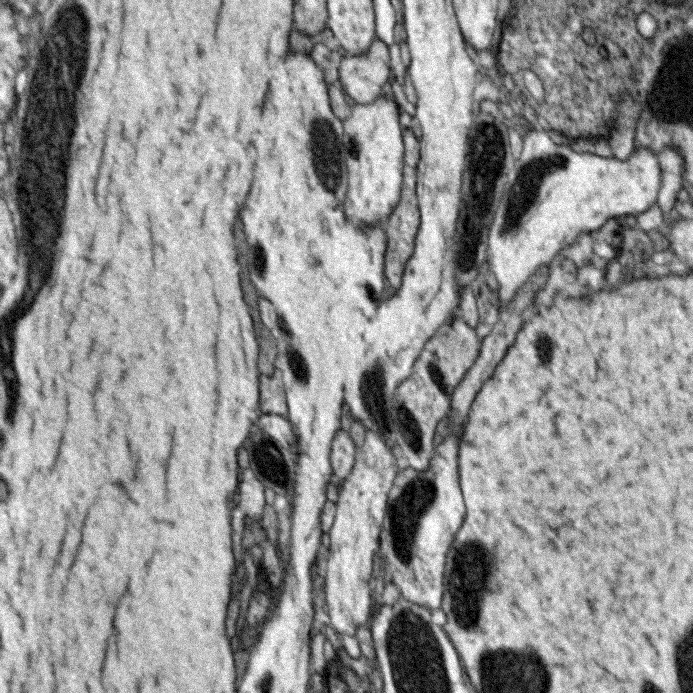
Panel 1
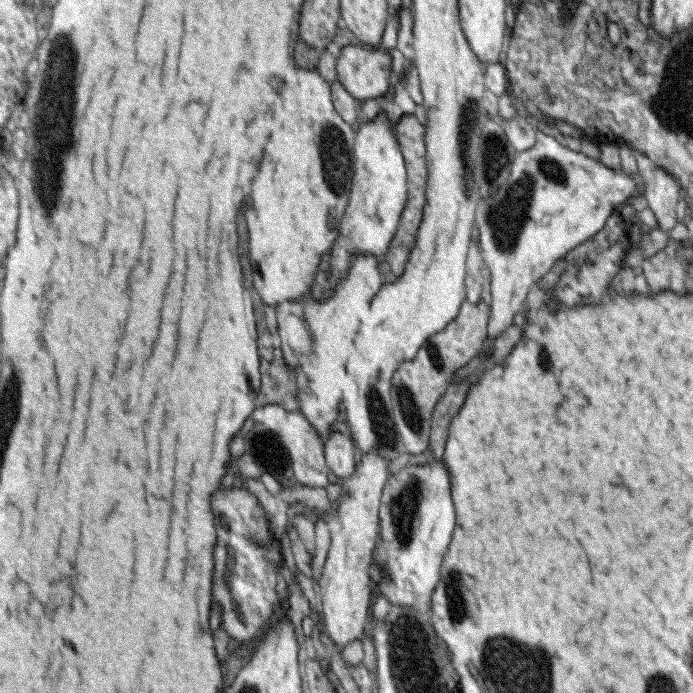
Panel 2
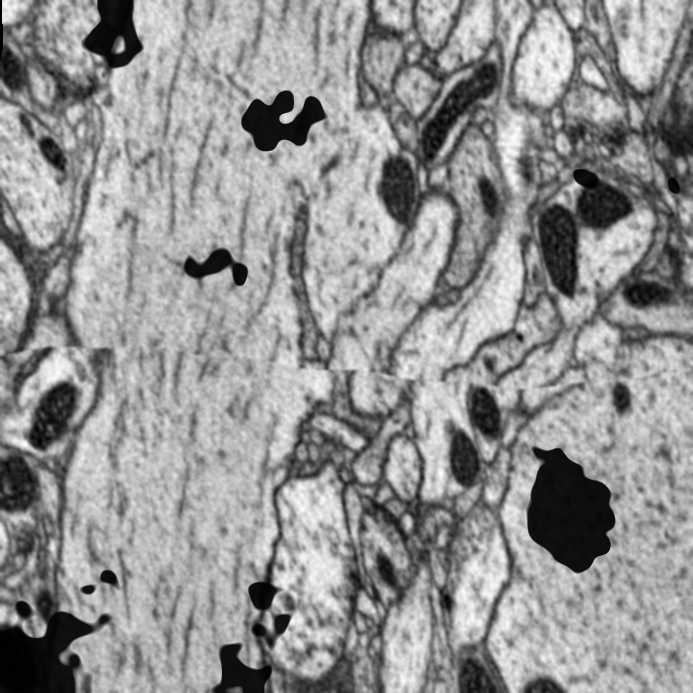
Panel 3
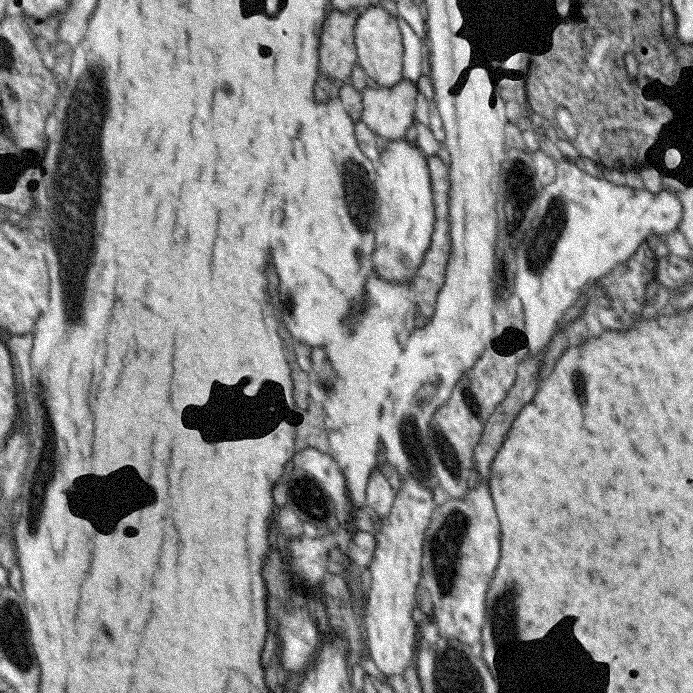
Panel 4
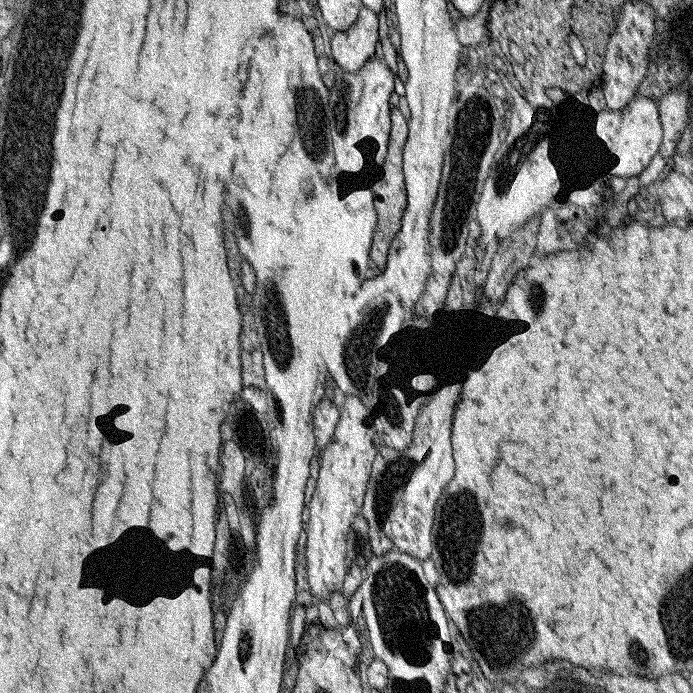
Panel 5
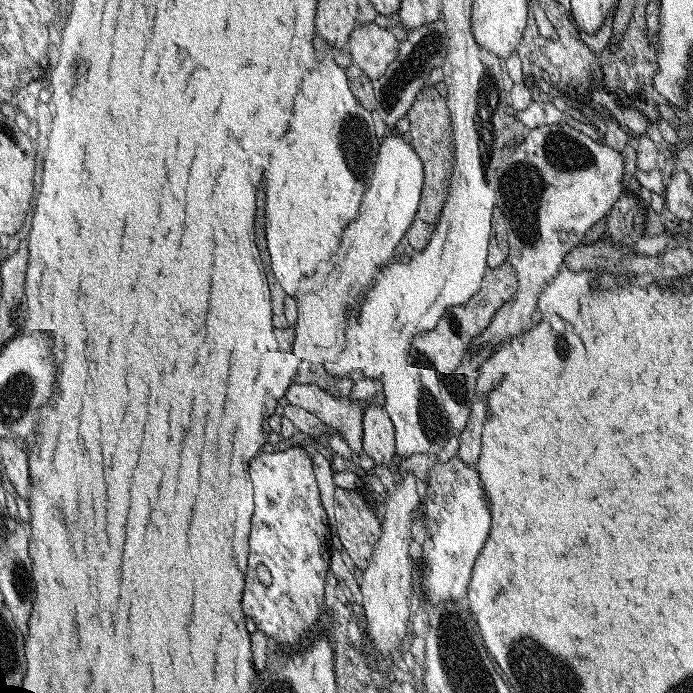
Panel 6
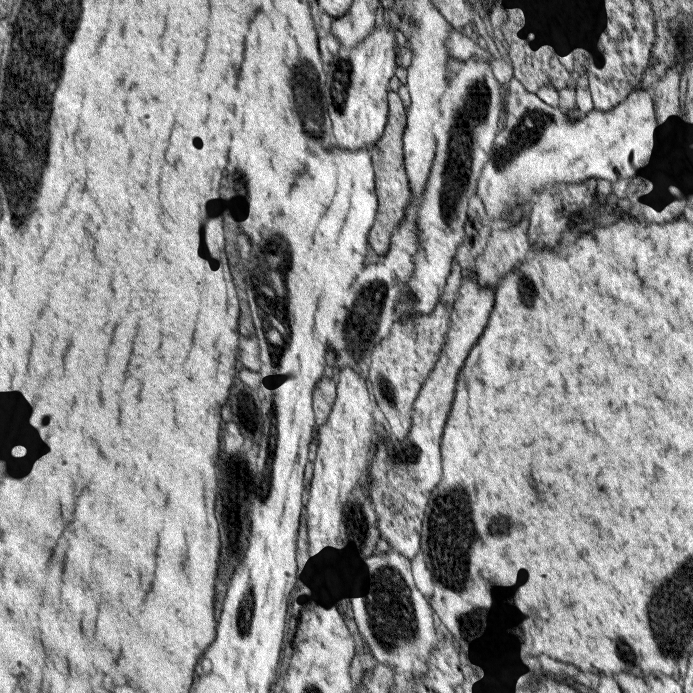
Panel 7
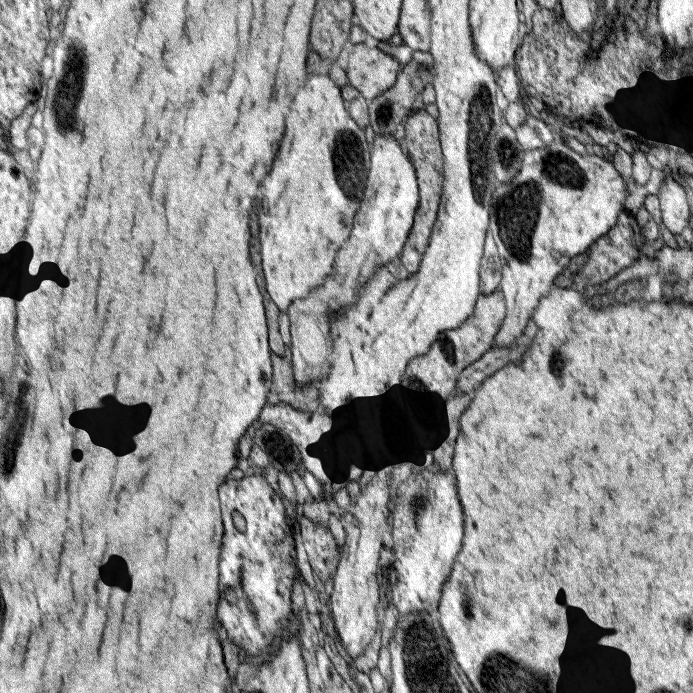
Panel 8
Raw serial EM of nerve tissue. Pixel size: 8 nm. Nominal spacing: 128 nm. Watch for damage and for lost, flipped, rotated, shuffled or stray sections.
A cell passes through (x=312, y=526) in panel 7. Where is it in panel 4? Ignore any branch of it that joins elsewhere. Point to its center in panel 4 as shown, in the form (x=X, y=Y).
(x=396, y=567)

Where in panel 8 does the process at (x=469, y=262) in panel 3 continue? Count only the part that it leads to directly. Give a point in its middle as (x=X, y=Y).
(x=423, y=143)

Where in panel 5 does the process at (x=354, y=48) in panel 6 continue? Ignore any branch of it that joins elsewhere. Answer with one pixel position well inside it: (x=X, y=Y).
(x=352, y=50)

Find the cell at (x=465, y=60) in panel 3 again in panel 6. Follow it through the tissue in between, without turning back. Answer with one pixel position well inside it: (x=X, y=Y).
(x=422, y=5)

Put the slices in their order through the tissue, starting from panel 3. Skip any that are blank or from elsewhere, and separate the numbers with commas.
3, 6, 8, 2, 4, 1, 5, 7

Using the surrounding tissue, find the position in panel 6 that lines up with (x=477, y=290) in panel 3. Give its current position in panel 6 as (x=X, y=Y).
(x=447, y=257)

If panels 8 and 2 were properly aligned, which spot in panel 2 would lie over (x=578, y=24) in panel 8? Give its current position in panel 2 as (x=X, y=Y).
(x=572, y=32)

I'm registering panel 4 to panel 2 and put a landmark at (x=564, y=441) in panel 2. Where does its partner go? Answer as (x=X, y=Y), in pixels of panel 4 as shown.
(x=609, y=479)

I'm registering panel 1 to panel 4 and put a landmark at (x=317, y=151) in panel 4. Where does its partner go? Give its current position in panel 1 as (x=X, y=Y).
(x=295, y=122)

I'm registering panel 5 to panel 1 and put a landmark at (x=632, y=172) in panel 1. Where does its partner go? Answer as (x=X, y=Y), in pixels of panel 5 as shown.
(x=633, y=137)

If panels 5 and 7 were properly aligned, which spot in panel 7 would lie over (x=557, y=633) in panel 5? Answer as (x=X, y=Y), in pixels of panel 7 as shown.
(x=553, y=644)

